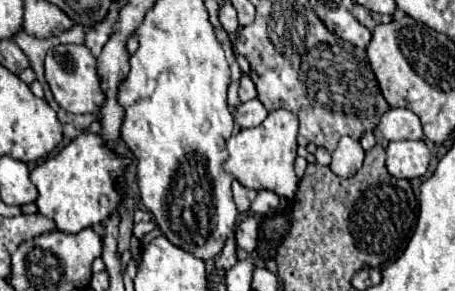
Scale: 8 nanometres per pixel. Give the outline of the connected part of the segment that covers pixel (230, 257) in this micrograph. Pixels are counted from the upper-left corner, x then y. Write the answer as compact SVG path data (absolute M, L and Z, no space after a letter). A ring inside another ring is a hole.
M228 240L228 244L226 244L226 248L222 250L222 254L220 254L220 258L216 260L216 264L214 264L214 270L228 270L232 264L236 262L236 244L234 244L234 240Z

